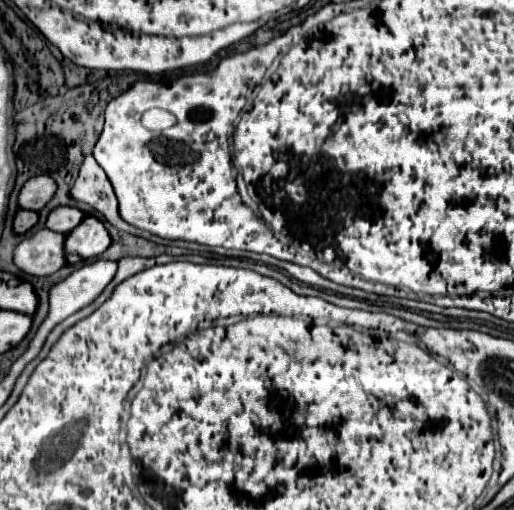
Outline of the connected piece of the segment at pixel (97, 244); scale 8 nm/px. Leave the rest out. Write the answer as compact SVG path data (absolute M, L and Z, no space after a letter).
M85 215L83 221L65 235L67 263L75 265L105 253L111 245L111 237L97 217Z

